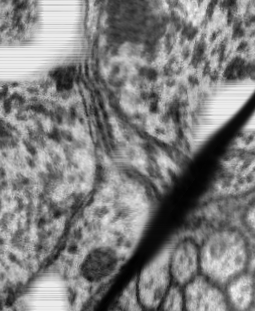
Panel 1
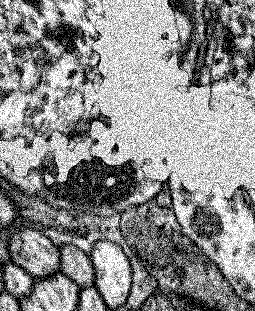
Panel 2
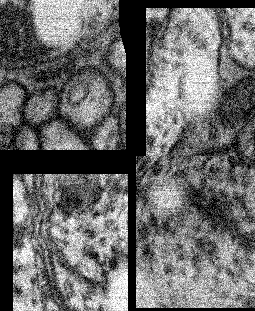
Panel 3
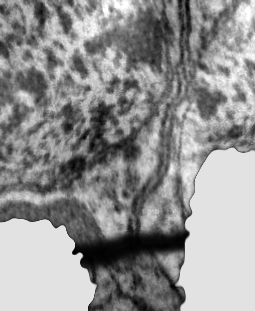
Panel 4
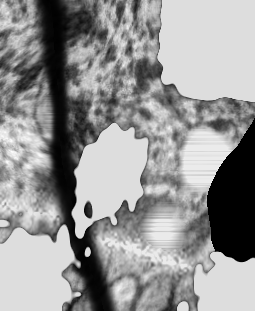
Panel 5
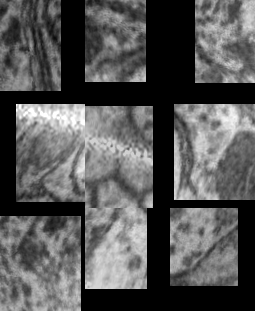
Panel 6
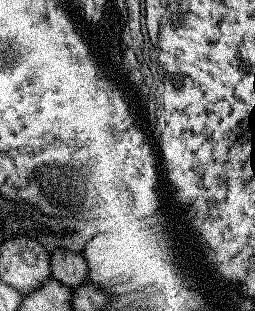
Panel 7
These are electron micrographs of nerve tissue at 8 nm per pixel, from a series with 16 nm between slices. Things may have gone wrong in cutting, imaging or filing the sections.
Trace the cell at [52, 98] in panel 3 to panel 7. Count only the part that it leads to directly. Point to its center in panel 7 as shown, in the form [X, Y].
[66, 267]

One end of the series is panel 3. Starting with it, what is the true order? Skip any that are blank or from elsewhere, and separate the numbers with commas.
3, 7, 1, 4, 5, 2, 6

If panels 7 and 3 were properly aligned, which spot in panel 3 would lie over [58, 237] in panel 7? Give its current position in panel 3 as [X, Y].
[49, 78]

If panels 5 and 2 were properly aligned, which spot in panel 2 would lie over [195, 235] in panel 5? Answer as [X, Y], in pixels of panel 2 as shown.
[12, 197]

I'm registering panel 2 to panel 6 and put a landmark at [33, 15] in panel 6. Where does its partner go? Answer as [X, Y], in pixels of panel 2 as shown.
[206, 29]

